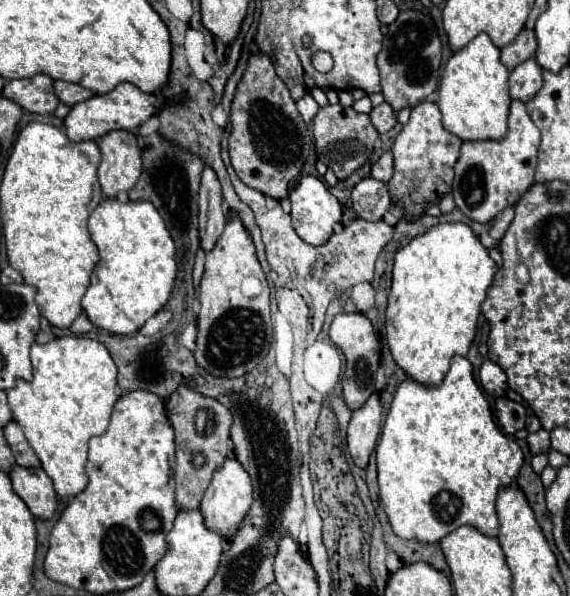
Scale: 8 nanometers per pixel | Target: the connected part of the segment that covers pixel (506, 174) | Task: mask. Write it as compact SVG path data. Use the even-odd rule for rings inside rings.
M513 100L509 114L509 130L503 140L483 140L473 144L463 142L453 178L455 206L473 222L487 224L495 220L509 204L515 204L519 196L525 194L527 188L533 184L539 142L541 134L529 118L525 104ZM469 198L475 202L469 202Z

